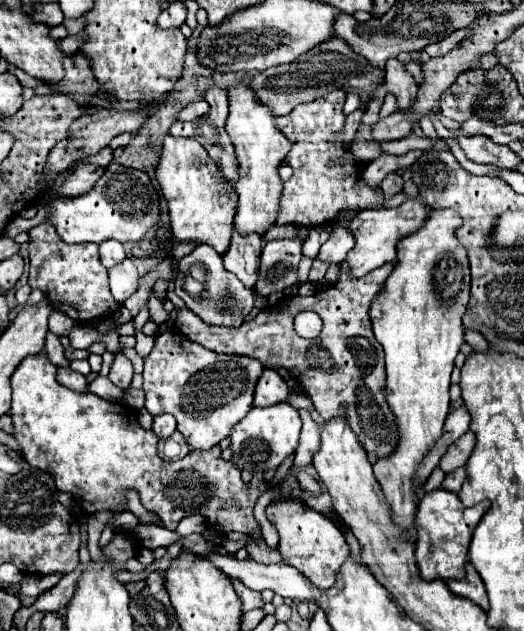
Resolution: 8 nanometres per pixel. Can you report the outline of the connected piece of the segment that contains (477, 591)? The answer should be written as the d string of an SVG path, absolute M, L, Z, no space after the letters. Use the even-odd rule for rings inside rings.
M467 563L467 575L465 579L457 581L457 579L451 579L447 581L447 587L451 593L455 593L457 597L463 597L463 599L469 599L473 601L475 605L479 605L483 611L489 609L489 603L487 603L487 593L485 593L485 585L479 577L479 573L475 571L475 567L471 563Z

